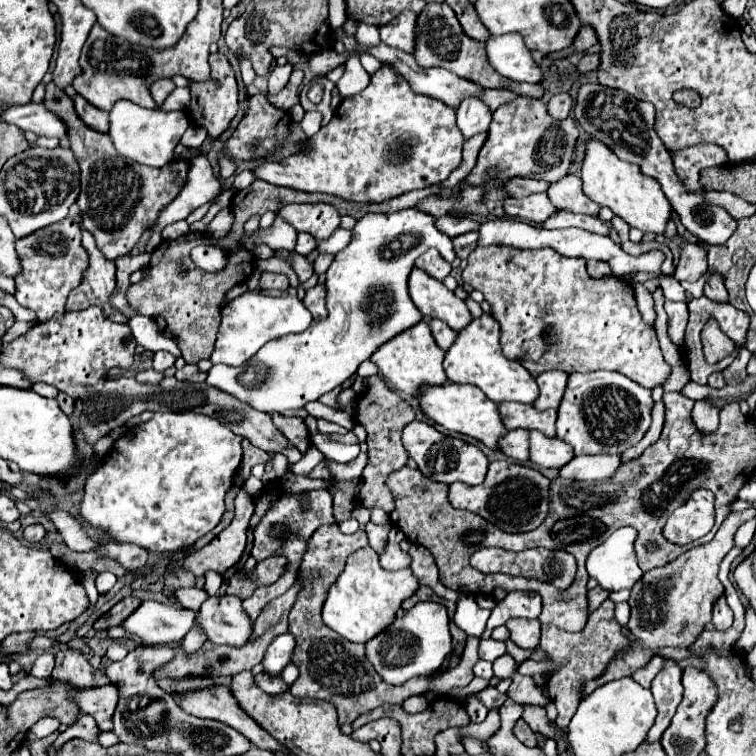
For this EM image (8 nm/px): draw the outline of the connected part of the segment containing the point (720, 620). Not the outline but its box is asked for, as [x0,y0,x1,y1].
[713,595,733,631]

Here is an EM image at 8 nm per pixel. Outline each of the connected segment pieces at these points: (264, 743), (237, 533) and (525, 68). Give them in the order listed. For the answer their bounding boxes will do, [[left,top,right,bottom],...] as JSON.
[[175,685,289,755],[171,487,255,575],[487,35,543,83]]

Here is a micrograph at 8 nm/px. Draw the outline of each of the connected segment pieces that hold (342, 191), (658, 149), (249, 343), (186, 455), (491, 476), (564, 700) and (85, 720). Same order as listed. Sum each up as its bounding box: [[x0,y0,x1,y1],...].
[[251,67,465,203],[573,85,737,245],[211,291,311,367],[81,413,241,551],[449,461,551,533],[506,599,627,729],[53,715,101,747]]

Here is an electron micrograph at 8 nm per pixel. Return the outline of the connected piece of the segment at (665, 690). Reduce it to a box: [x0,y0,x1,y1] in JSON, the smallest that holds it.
[647,659,683,741]

